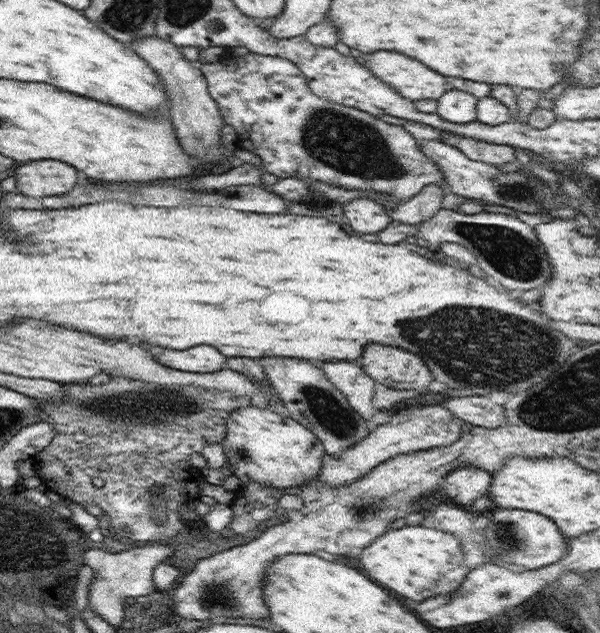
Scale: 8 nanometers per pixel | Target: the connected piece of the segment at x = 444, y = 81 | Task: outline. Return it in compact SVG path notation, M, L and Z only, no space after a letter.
M380 50L366 54L363 58L363 64L374 76L392 85L408 100L438 100L444 92L453 89L447 77L430 70L416 58L404 56L402 52Z

